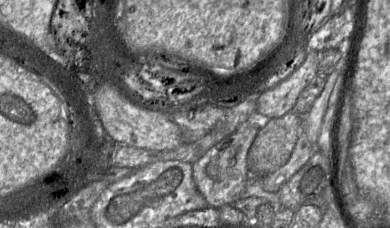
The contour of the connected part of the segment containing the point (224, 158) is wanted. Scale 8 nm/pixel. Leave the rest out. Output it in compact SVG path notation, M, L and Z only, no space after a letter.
M257 112L252 113L237 130L210 148L198 161L192 164L192 176L198 191L208 206L221 208L240 200L240 192L249 178L248 152L258 132L272 118Z

